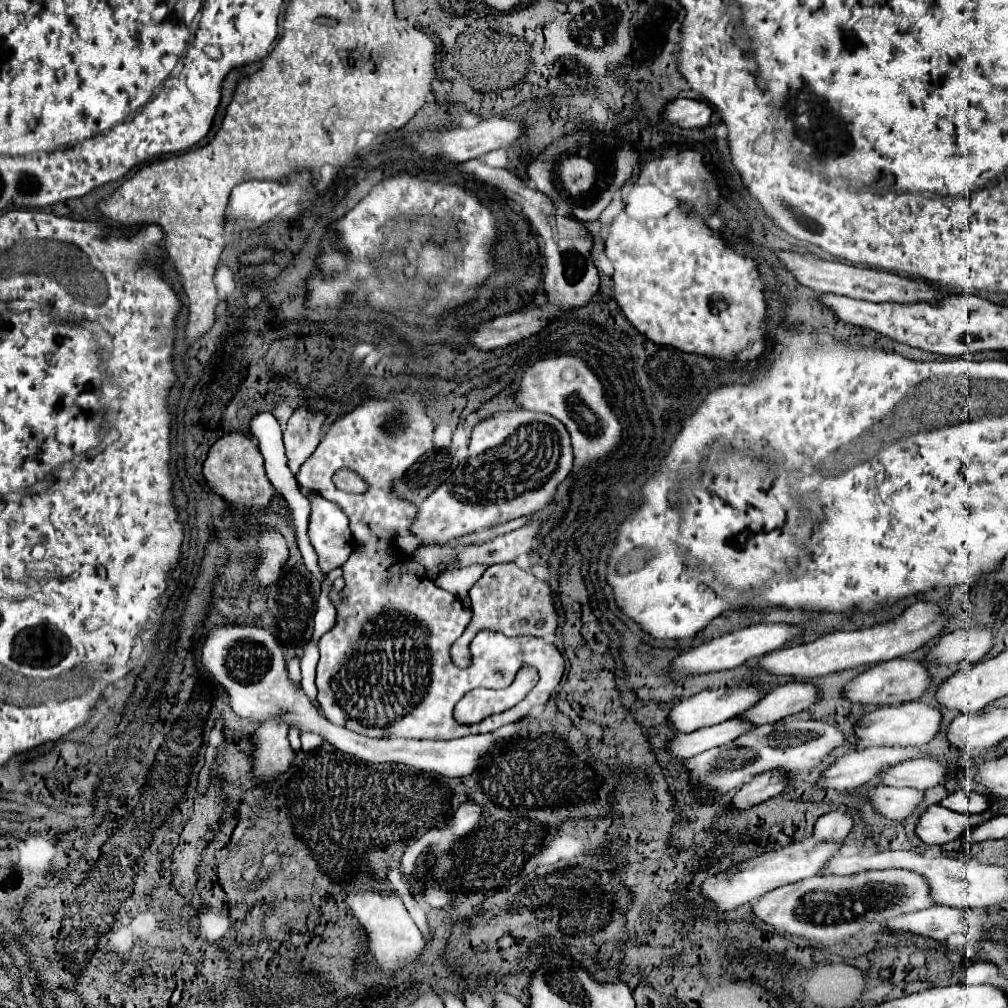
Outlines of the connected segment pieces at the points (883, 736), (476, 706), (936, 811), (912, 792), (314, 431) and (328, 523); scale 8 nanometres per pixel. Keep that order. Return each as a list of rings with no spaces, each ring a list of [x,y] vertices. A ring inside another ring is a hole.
[[[910,701],[910,703],[902,703],[902,705],[878,707],[872,713],[866,713],[862,717],[862,721],[858,723],[856,749],[890,747],[890,745],[926,745],[940,731],[940,725],[942,725],[940,709],[936,709],[928,703],[922,703],[922,701]]]
[[[526,667],[517,673],[514,683],[504,691],[476,689],[476,693],[468,693],[458,701],[458,705],[454,707],[454,719],[460,725],[472,725],[494,713],[502,713],[522,701],[522,697],[526,697],[526,693],[536,685],[536,681],[538,673]]]
[[[932,805],[928,807],[928,811],[920,817],[916,833],[924,843],[930,845],[942,845],[942,843],[950,843],[954,839],[962,839],[964,831],[994,819],[998,813],[988,809],[980,815],[964,815],[964,813],[956,813],[950,809],[944,809],[942,805]]]
[[[864,785],[860,787],[864,795],[872,799],[876,809],[886,815],[888,819],[906,819],[910,817],[918,805],[924,801],[924,791],[920,789],[910,789],[910,787],[870,787]]]
[[[298,407],[294,415],[288,419],[284,431],[284,445],[286,445],[288,467],[294,475],[298,475],[302,463],[318,447],[324,421],[326,421],[326,413],[310,411],[308,407]]]
[[[312,493],[312,515],[308,525],[310,543],[318,543],[314,547],[318,553],[318,563],[326,573],[338,565],[343,565],[354,549],[354,537],[348,529],[348,517],[338,509],[338,505],[326,501]],[[314,537],[314,539],[312,539]]]

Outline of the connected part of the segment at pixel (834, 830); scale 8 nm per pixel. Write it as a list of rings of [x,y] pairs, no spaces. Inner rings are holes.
[[[836,809],[826,815],[822,815],[816,821],[814,827],[814,837],[822,841],[840,841],[844,839],[854,827],[854,817],[848,809]]]

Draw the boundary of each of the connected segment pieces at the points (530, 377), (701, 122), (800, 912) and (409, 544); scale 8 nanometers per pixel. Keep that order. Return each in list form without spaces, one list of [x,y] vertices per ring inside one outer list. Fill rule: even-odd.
[[[562,353],[528,365],[522,371],[520,387],[514,393],[514,401],[522,409],[546,413],[566,425],[574,447],[574,477],[582,469],[614,453],[622,439],[622,423],[606,399],[604,383],[584,357]]]
[[[674,99],[672,103],[668,103],[666,107],[666,119],[676,123],[678,127],[708,127],[712,121],[712,107],[706,101],[698,101],[698,99]]]
[[[884,869],[864,871],[846,877],[810,877],[782,885],[760,897],[754,903],[754,913],[780,935],[790,933],[820,943],[838,943],[858,935],[866,927],[882,925],[898,915],[914,913],[934,905],[936,901],[932,899],[926,877],[910,869]]]
[[[405,536],[398,538],[395,546],[405,556],[411,557],[414,551],[420,547],[420,542],[414,536]]]

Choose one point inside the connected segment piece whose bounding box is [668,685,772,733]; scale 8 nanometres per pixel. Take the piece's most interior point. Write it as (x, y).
(713, 706)

